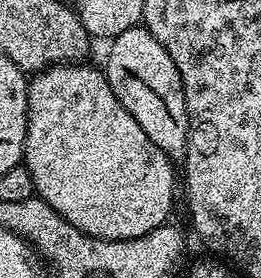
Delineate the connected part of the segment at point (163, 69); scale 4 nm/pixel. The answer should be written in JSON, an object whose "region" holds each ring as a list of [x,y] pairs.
{"region":[[[144,27],[128,29],[108,42],[109,54],[105,57],[103,72],[111,91],[123,107],[143,127],[147,139],[171,159],[185,156],[189,133],[189,112],[183,83],[171,55]]]}

